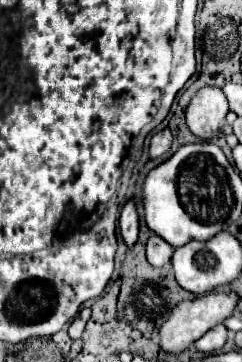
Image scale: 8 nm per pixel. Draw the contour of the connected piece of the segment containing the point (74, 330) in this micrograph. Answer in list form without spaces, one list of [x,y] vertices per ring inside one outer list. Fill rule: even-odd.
[[[83,308],[73,319],[68,328],[68,334],[72,340],[76,340],[82,336],[90,316],[91,309]]]

